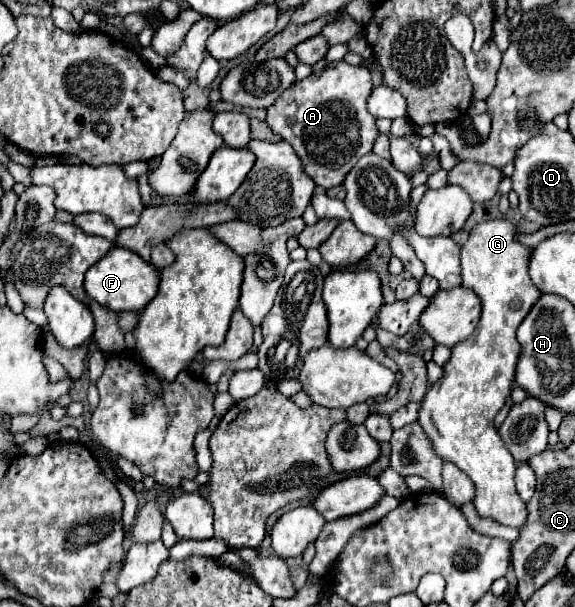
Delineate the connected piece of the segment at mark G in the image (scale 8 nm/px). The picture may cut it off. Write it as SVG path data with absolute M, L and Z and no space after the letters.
M504 218L484 220L472 228L470 238L460 248L462 286L478 294L478 298L482 300L482 316L480 316L478 328L474 330L474 336L470 336L468 340L452 348L452 358L444 364L444 376L434 386L430 386L426 398L422 400L422 410L418 416L418 422L422 424L424 432L430 436L436 454L444 462L452 460L474 482L476 492L474 492L472 504L476 512L480 516L488 516L496 520L498 524L510 526L510 528L522 528L526 524L528 512L526 512L526 502L520 500L514 486L516 460L510 456L504 442L500 440L498 430L494 426L494 416L506 404L506 398L512 392L516 360L520 354L516 328L542 296L542 292L534 286L528 274L530 252L532 248L518 242L518 228L510 220L504 220Z

